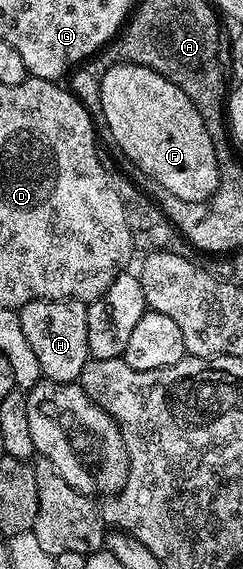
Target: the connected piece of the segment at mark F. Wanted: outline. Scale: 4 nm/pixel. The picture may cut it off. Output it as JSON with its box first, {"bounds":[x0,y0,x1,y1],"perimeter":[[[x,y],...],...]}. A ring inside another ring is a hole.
{"bounds":[102,61,220,203],"perimeter":[[[123,61],[117,62],[117,64],[117,67],[109,66],[102,77],[102,113],[106,113],[108,128],[112,134],[111,142],[113,144],[117,143],[120,146],[121,153],[141,171],[139,174],[153,179],[157,187],[174,193],[174,197],[178,197],[183,203],[206,203],[208,198],[215,193],[216,186],[220,184],[220,166],[218,165],[218,157],[214,149],[214,141],[210,137],[210,133],[206,129],[206,125],[202,121],[198,109],[194,109],[194,101],[190,101],[190,97],[186,97],[186,93],[182,89],[178,89],[178,85],[174,85],[154,69],[143,67],[142,65],[134,65],[133,63],[125,63]]]}

